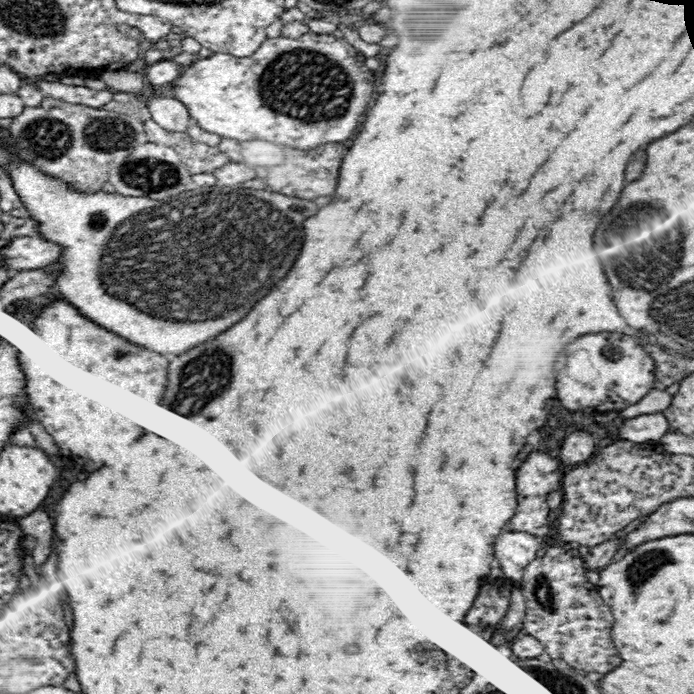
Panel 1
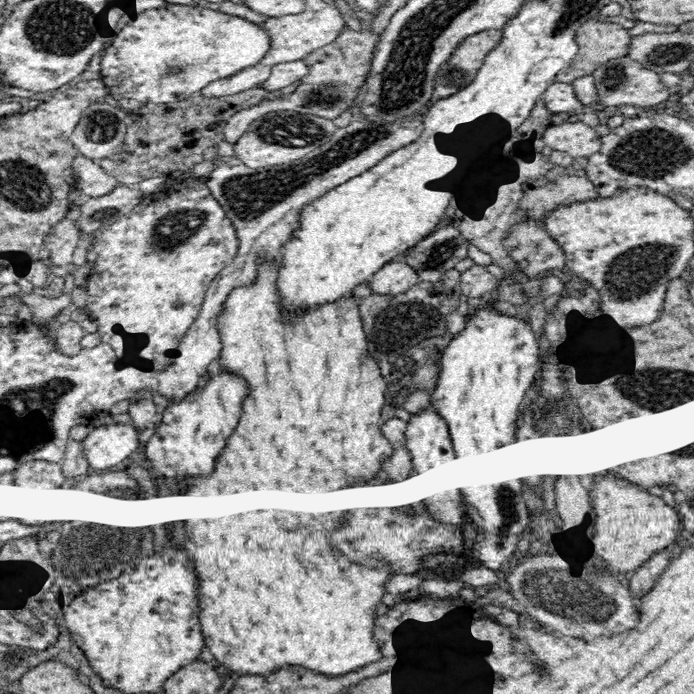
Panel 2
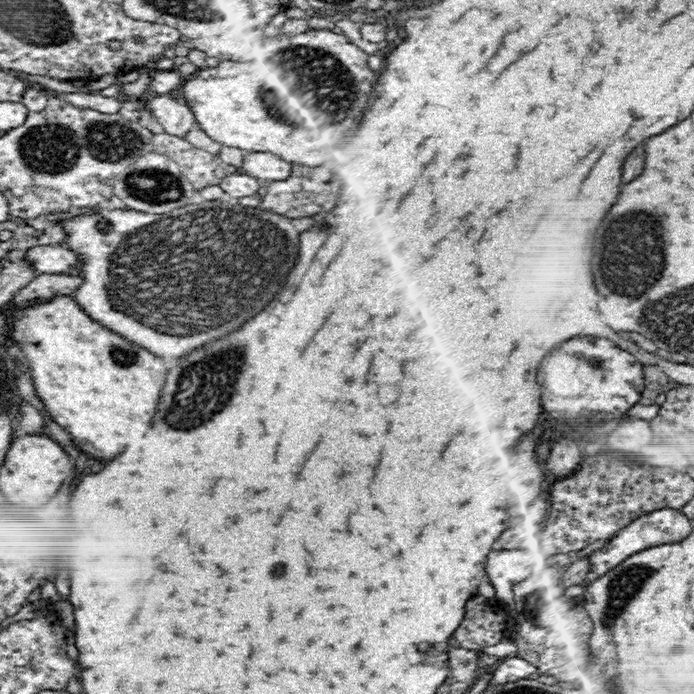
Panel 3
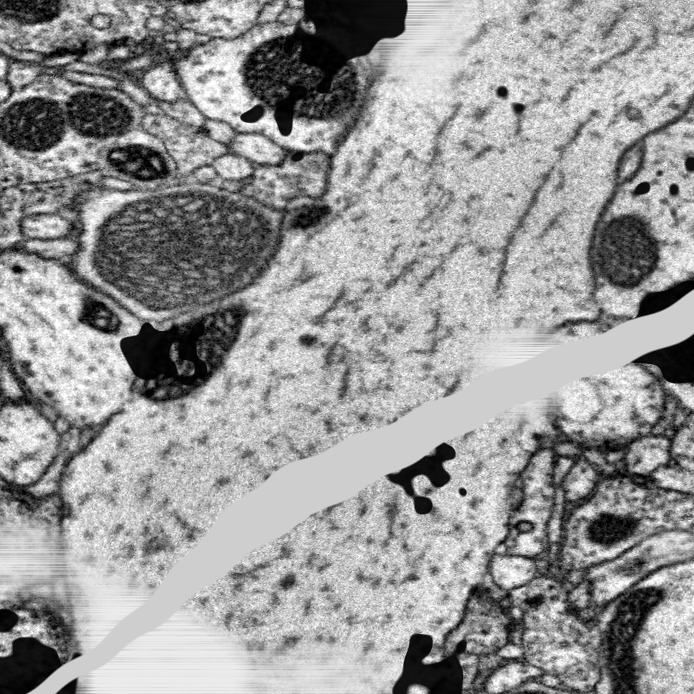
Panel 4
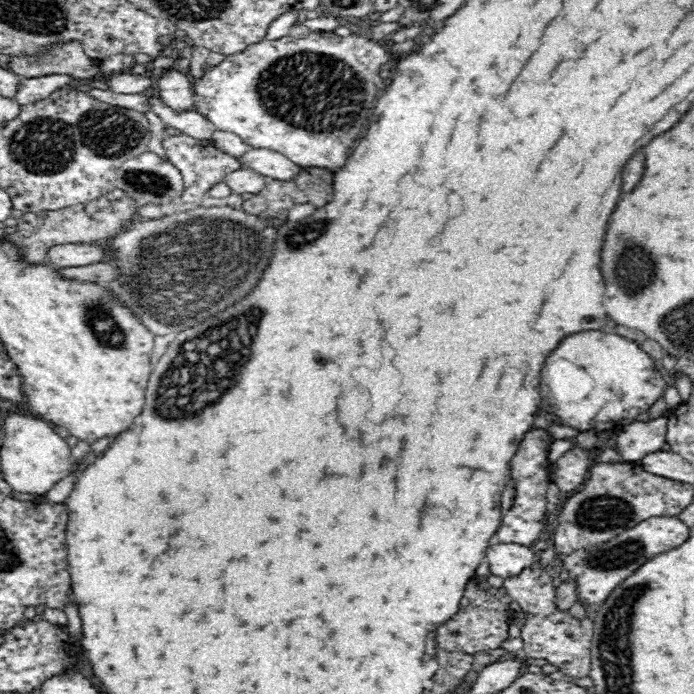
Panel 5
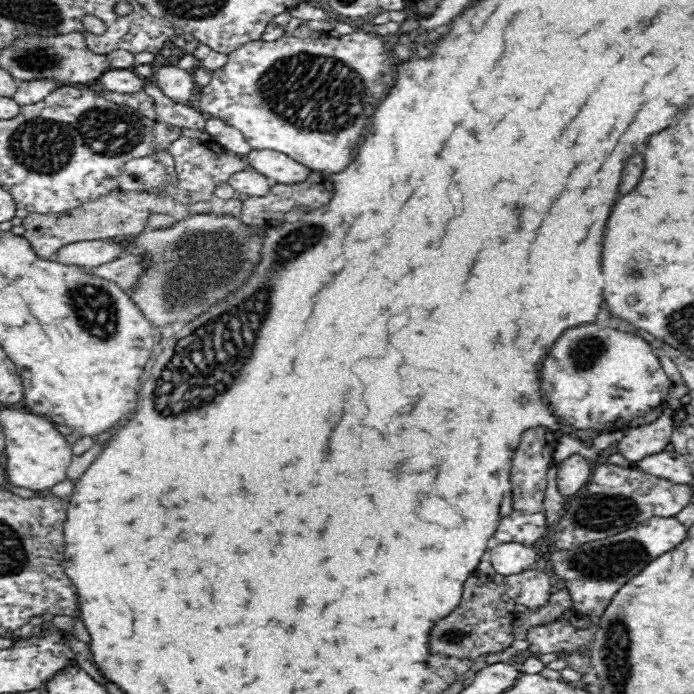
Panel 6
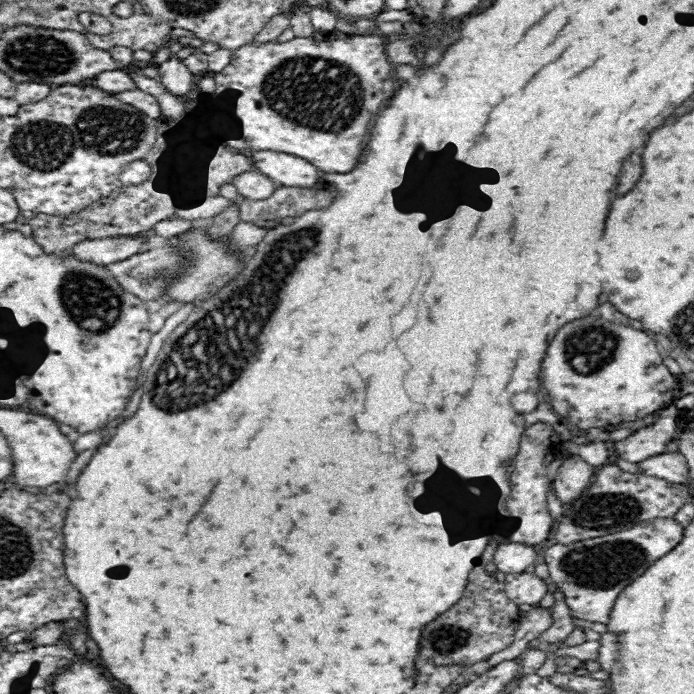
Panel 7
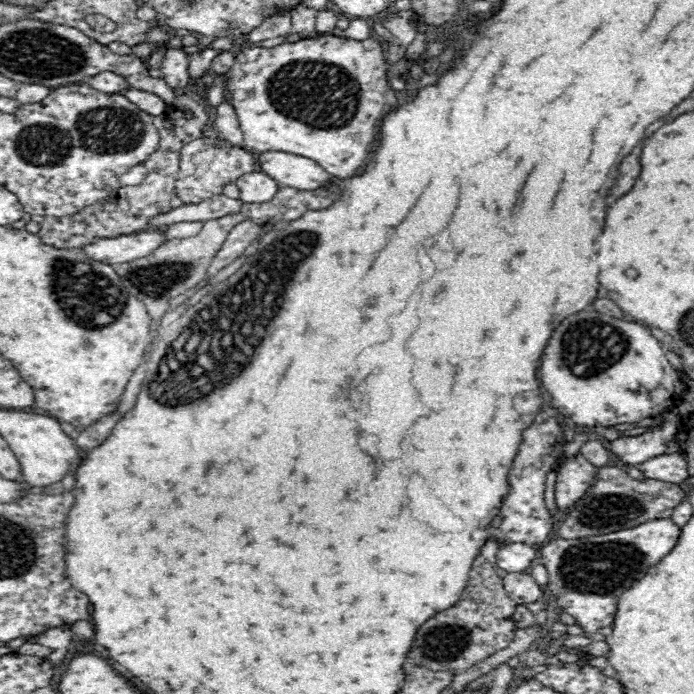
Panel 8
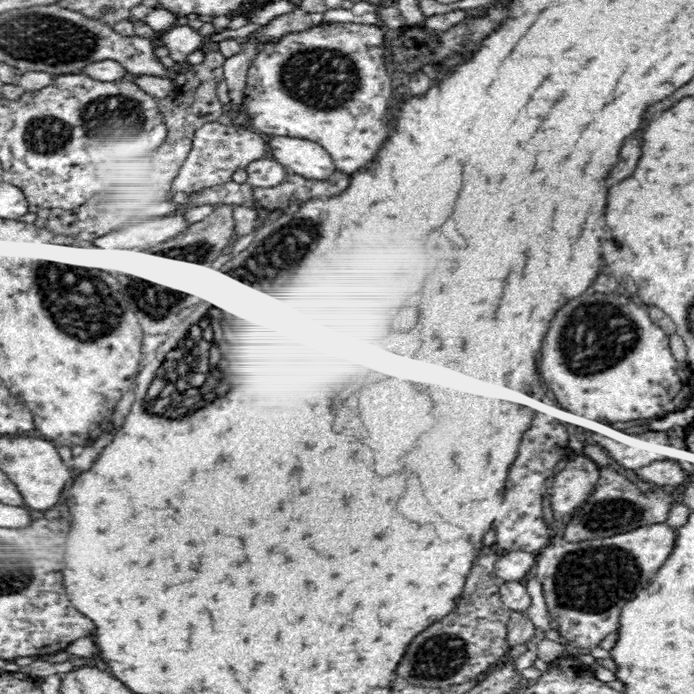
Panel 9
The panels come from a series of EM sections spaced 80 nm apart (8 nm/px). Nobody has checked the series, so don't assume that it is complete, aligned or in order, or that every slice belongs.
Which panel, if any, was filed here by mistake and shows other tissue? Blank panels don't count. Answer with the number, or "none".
2

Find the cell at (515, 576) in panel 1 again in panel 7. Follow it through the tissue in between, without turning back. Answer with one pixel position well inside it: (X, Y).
(517, 558)

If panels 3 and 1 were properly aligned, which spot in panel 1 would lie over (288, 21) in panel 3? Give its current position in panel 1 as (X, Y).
(290, 22)

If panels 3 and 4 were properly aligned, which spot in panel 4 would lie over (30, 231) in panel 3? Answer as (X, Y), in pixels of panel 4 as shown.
(11, 200)

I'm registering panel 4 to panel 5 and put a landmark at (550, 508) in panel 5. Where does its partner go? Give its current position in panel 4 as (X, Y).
(558, 522)

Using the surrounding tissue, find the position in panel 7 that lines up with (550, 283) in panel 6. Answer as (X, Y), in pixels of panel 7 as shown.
(550, 283)

